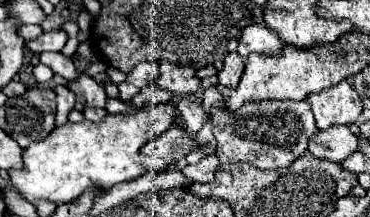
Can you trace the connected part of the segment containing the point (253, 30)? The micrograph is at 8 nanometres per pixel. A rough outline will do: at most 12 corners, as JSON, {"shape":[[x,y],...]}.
{"shape":[[248,26],[238,40],[238,54],[276,58],[284,46],[272,30]]}

